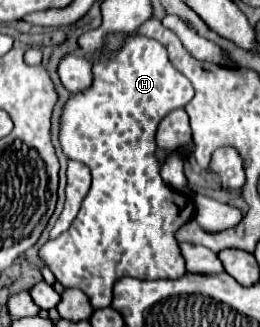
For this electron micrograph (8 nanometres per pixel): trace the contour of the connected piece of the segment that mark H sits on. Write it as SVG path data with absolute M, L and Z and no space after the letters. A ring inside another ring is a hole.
M139 34L127 36L117 56L111 60L97 60L93 64L93 74L93 86L85 92L73 94L65 104L61 118L61 148L67 158L79 160L91 168L91 190L85 196L71 228L59 238L49 240L41 248L41 258L65 288L83 290L91 306L97 310L111 304L113 284L121 276L133 276L139 280L173 280L185 274L185 262L181 258L175 232L193 218L195 206L191 196L165 186L159 176L159 162L155 158L155 132L159 122L171 110L183 108L193 98L189 80L173 68L167 50L161 48L157 40ZM179 202L185 202L185 206L179 208Z

